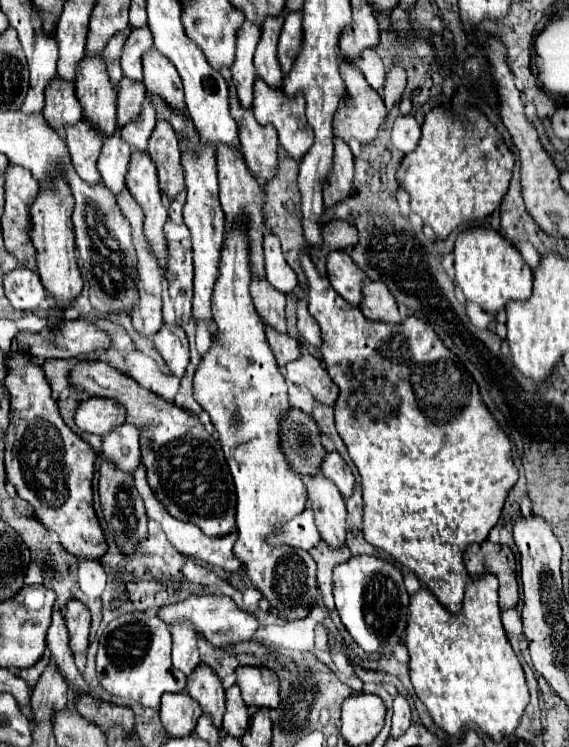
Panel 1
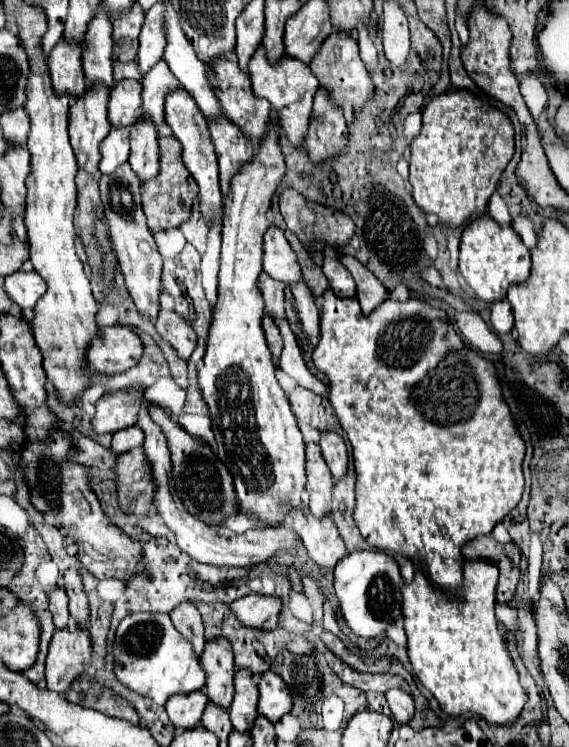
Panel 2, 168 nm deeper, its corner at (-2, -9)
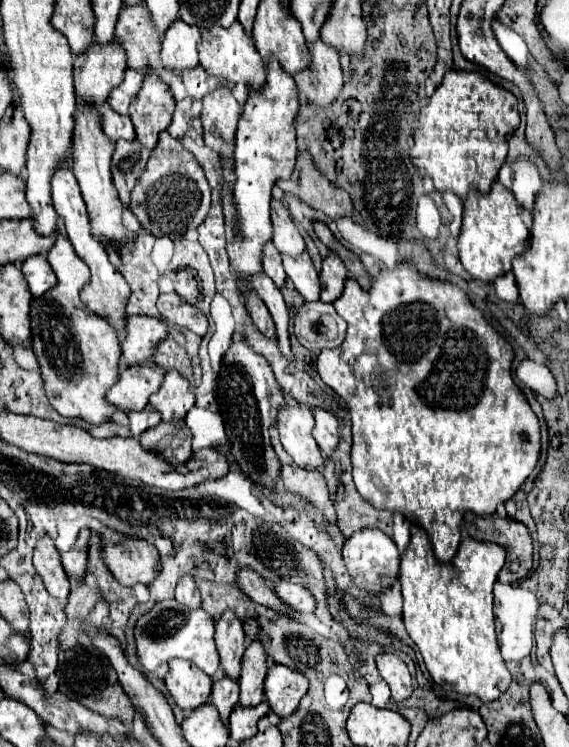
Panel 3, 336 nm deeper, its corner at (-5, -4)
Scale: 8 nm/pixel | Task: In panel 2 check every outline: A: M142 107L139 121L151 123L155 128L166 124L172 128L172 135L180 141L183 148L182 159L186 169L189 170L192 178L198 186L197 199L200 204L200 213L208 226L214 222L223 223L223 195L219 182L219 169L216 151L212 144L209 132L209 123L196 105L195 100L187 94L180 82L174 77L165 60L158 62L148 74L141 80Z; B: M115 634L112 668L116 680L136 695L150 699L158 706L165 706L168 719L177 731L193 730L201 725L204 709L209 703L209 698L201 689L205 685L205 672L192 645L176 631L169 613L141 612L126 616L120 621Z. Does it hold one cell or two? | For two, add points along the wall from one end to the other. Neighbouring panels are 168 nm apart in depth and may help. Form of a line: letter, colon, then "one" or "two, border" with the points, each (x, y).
A: two, border (179, 87), (175, 87), (164, 97), (163, 115), (165, 117)
B: two, border (200, 689), (189, 693), (176, 693), (165, 702), (165, 705)

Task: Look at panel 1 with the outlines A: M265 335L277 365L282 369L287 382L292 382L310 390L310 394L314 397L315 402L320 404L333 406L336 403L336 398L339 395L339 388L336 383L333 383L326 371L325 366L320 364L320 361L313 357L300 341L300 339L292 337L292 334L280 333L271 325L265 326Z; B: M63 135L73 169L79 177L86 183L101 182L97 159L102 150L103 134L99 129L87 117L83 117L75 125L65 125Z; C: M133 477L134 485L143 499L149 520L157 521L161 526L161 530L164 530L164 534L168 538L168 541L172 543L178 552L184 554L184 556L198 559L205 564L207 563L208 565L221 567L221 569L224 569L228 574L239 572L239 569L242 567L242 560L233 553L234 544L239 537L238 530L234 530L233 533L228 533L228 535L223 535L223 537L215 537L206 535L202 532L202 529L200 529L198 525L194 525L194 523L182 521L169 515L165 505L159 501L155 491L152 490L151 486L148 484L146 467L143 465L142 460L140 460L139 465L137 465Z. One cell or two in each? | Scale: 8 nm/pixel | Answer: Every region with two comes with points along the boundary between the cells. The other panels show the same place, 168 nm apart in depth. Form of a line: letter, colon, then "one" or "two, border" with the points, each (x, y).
A: two, border (301, 342), (298, 345), (299, 354), (282, 369)
B: one
C: one

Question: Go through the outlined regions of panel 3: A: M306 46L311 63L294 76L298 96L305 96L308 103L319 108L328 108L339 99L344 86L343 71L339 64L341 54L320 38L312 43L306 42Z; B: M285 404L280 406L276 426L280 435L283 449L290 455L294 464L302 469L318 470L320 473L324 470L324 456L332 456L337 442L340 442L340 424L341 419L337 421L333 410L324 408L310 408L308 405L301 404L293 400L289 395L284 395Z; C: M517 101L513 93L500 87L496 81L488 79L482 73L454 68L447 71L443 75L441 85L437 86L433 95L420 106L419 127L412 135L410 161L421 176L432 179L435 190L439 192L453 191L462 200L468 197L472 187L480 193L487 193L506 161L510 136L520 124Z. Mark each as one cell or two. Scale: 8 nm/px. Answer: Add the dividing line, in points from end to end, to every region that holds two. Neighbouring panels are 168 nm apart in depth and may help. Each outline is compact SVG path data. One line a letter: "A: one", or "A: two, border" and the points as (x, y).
A: one
B: two, border (312, 408), (311, 412), (314, 420), (311, 431), (312, 438), (322, 450)
C: one

